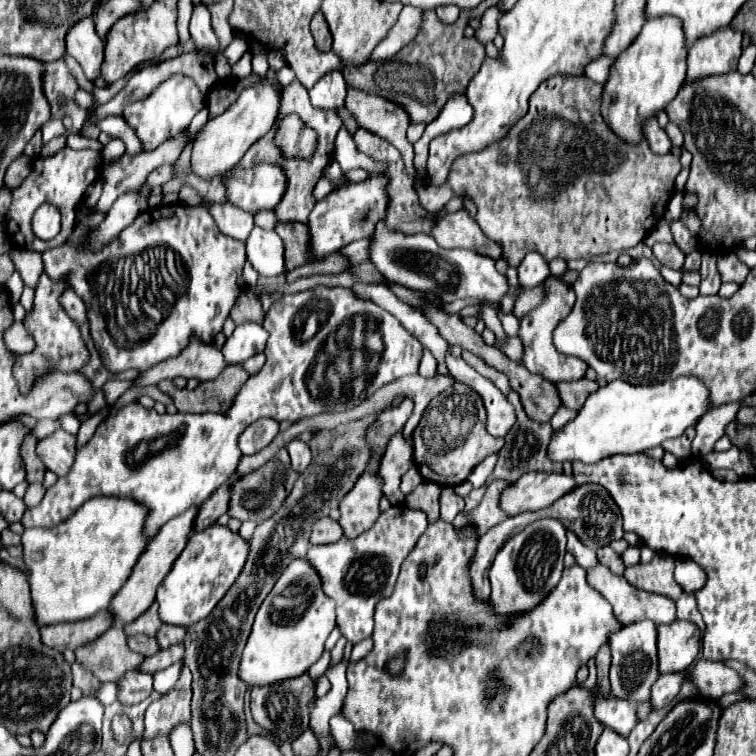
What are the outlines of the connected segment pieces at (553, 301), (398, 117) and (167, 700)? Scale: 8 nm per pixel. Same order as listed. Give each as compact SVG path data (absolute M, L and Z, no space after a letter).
M548 278L544 282L542 304L538 308L534 308L534 312L528 312L520 318L518 338L522 340L522 346L524 346L524 354L520 358L520 364L524 364L530 372L540 374L548 382L554 382L554 384L562 382L562 380L580 380L580 378L584 378L584 372L588 368L580 358L564 356L564 354L556 352L556 348L552 344L552 332L560 324L560 320L564 320L568 316L568 312L572 312L572 304L574 304L572 286L566 282L560 282L556 278Z
M348 88L346 108L354 114L360 128L394 144L404 158L408 174L416 178L416 170L412 166L414 150L406 140L406 128L410 124L408 112L400 108L400 104L392 104L390 100L384 100L370 92L360 92L358 88Z
M184 666L174 688L148 706L146 730L144 730L146 738L154 738L156 734L168 736L176 724L190 722L190 698L192 698L190 682L192 674Z

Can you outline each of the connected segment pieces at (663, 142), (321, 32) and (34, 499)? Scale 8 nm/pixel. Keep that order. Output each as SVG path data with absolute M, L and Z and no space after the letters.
M648 120L648 124L644 124L644 136L648 136L648 144L652 148L654 154L668 154L672 144L670 144L670 138L668 134L658 126L658 122L654 120Z
M320 12L312 18L310 30L312 30L312 36L316 40L316 48L320 48L320 52L328 52L332 48L332 34L330 34L330 28Z
M42 484L42 486L30 486L28 492L26 492L26 496L24 496L26 506L28 506L28 508L34 508L36 504L40 504L40 500L44 498L44 492L46 492L44 484Z

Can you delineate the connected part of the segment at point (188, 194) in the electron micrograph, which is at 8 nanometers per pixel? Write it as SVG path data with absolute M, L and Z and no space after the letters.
M184 185L178 195L178 201L181 204L193 207L203 204L204 201L198 196L198 193L188 185Z

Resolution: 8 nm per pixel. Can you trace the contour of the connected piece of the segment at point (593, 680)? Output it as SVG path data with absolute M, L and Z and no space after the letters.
M594 659L589 660L587 665L589 667L588 678L582 683L576 683L576 685L582 686L595 692L597 686L597 671L596 671L595 660Z

